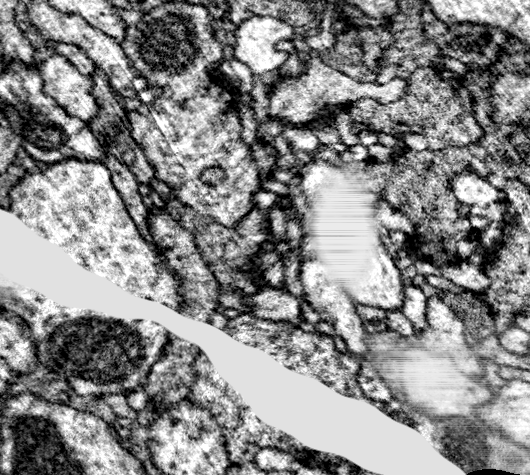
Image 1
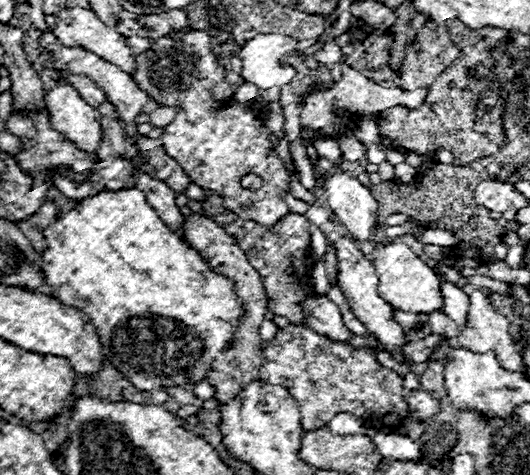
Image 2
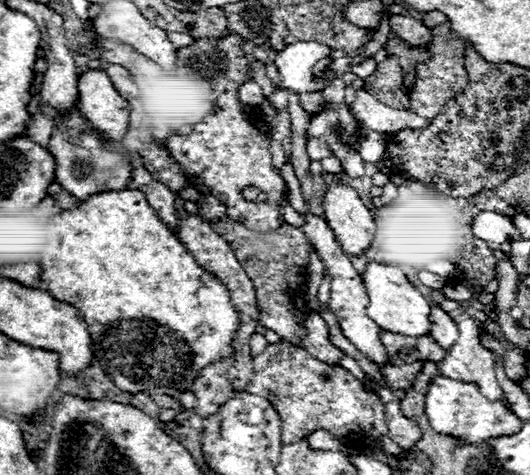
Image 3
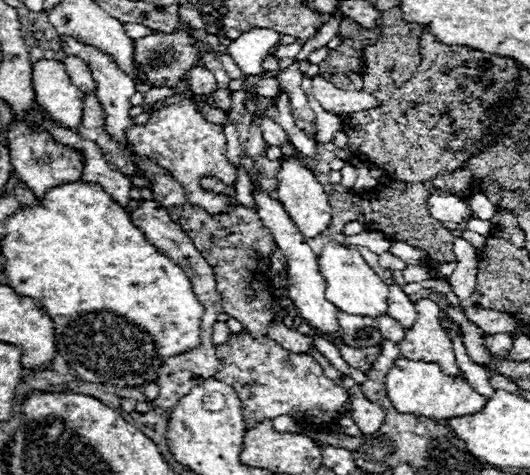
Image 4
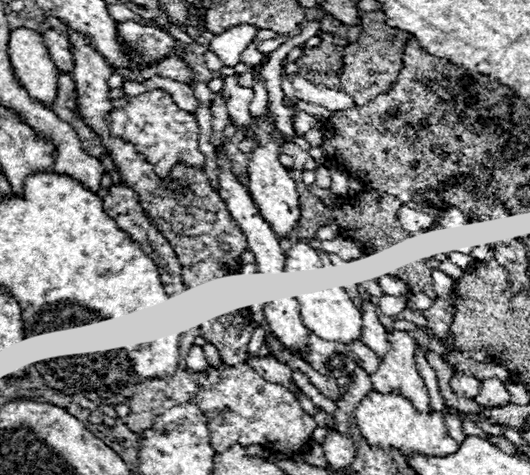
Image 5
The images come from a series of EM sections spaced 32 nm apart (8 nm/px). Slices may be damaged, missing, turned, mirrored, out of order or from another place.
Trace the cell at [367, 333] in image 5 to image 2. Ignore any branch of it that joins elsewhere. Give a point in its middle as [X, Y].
[456, 303]

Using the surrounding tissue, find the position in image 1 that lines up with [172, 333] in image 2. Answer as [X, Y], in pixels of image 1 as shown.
[113, 340]

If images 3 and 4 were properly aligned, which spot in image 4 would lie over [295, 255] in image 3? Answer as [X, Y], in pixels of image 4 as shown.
[254, 241]

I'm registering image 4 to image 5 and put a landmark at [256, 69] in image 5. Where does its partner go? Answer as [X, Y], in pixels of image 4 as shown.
[277, 75]

